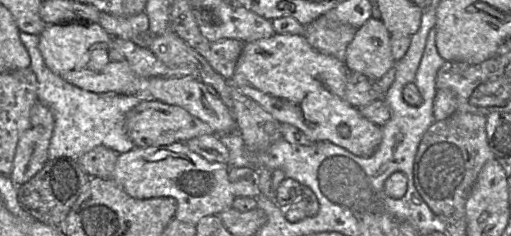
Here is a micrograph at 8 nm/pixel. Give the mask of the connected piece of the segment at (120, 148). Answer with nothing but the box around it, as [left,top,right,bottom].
[19,32,143,160]

